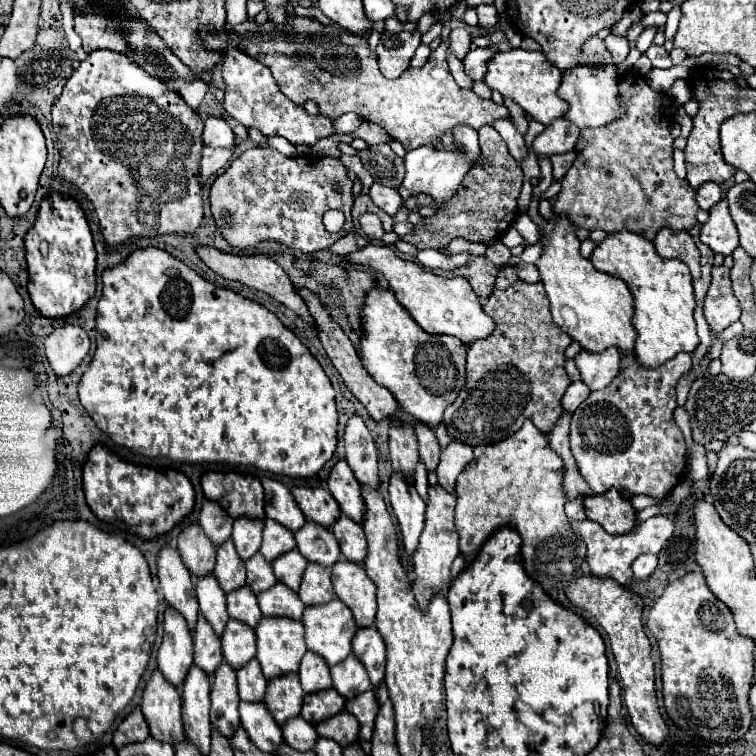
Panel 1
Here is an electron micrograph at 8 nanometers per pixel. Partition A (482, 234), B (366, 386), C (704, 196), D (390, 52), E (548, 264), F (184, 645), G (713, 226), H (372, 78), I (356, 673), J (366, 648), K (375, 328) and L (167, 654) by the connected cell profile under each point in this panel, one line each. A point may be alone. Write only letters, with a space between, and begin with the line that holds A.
A
B
C
D
E
F L
G
H
I
J
K

